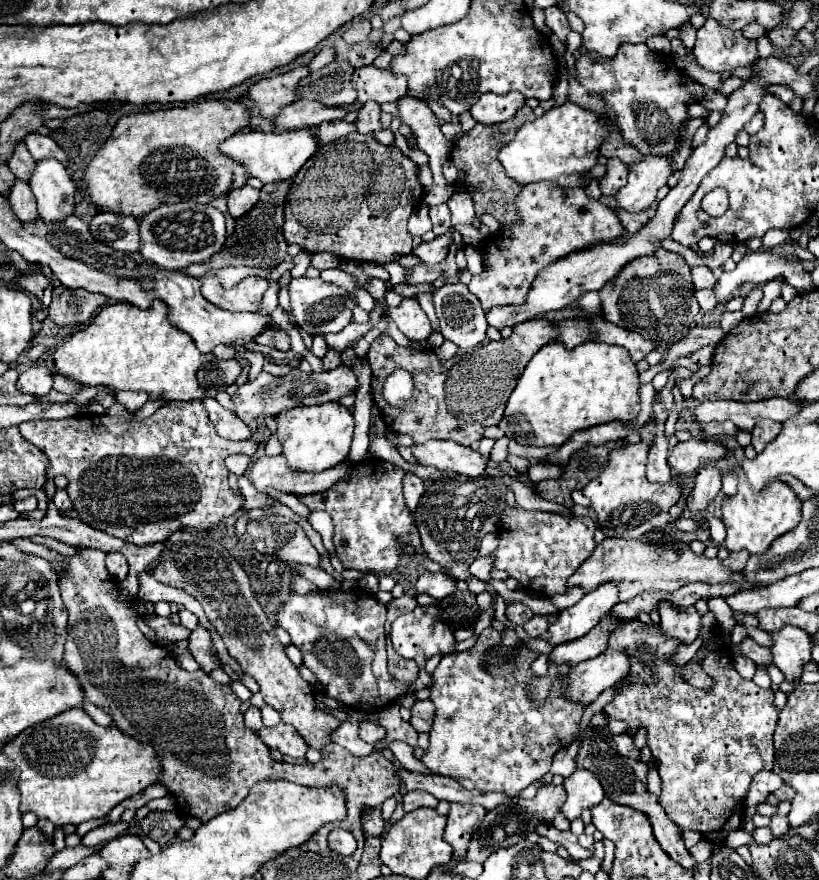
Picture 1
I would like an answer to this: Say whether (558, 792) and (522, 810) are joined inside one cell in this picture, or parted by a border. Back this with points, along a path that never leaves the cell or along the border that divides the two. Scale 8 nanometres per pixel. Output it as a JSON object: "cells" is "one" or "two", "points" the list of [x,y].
{"cells":"one","points":[[541,805]]}

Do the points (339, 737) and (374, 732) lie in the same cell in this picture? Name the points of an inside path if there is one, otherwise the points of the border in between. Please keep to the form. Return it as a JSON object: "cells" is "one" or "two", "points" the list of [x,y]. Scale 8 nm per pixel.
{"cells":"two","points":[[361,719],[359,721],[360,738],[362,738],[364,742],[376,746]]}

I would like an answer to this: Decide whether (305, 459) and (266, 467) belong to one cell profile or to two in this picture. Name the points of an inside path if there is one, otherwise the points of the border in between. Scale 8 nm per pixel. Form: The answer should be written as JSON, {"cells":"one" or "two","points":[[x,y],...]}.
{"cells":"two","points":[[281,455],[286,459],[287,465],[292,470],[296,470],[296,472],[323,472],[346,461]]}

